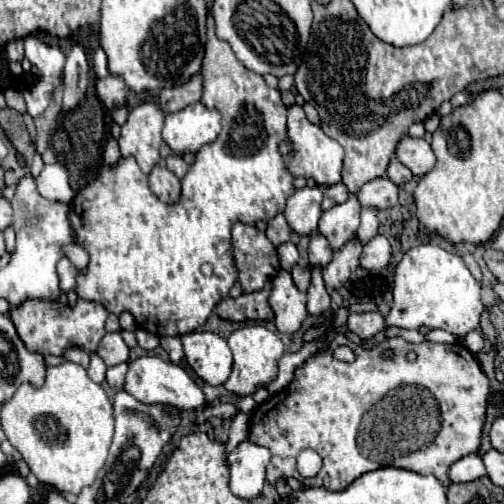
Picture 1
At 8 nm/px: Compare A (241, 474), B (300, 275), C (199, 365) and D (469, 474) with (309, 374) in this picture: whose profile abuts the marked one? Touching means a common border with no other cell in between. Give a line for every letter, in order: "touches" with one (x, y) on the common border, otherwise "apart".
A: touches (266, 448)
B: apart
C: apart
D: touches (455, 462)

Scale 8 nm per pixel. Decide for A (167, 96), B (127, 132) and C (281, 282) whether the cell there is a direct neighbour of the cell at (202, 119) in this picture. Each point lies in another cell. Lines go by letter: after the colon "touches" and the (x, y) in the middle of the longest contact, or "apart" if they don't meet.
A: touches (183, 108)
B: touches (161, 130)
C: apart

